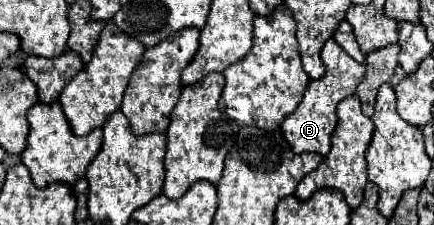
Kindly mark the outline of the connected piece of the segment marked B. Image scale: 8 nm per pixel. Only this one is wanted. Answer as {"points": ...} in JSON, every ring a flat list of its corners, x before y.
{"points":[[329,38,321,50,321,62,325,66,325,74,319,80,311,80,307,84,305,96,301,100,301,104,295,108,293,114,289,114,281,126,283,136,287,138,287,142,291,144,291,148,301,154,301,152,319,152,323,156,327,156,329,148,331,148,331,134,337,126,337,114,335,108,337,104,351,96,357,88,357,84,363,80,365,76,365,66,357,60,353,60,349,54,345,54,345,50,333,40]]}

